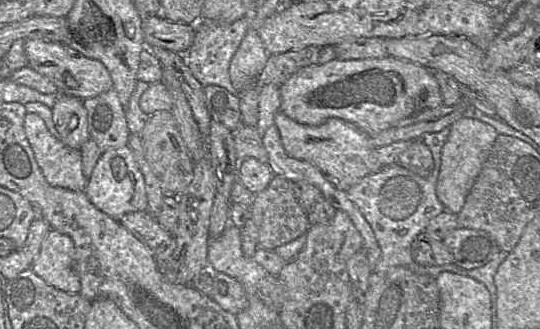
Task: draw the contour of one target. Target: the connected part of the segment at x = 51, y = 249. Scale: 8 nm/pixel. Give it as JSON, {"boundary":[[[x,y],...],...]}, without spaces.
{"boundary":[[[50,229],[31,269],[49,285],[71,294],[81,292],[81,282],[74,270],[75,248],[71,238]]]}

